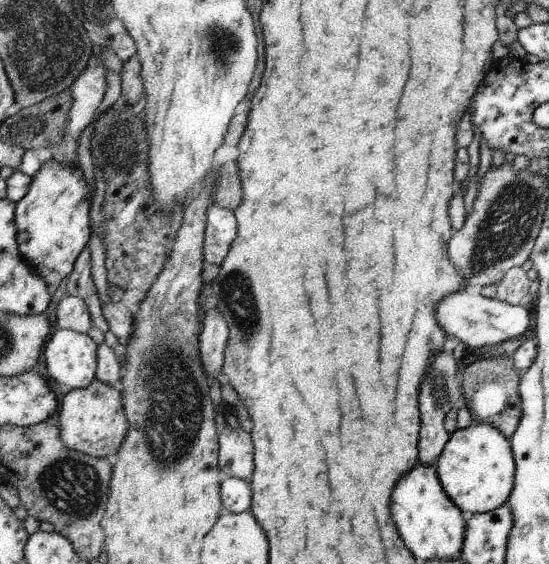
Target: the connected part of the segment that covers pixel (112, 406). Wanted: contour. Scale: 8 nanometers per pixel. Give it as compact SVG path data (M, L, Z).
M98 378L83 389L71 389L63 400L60 426L64 442L72 450L103 459L119 452L127 438L128 423L122 408L120 391Z

